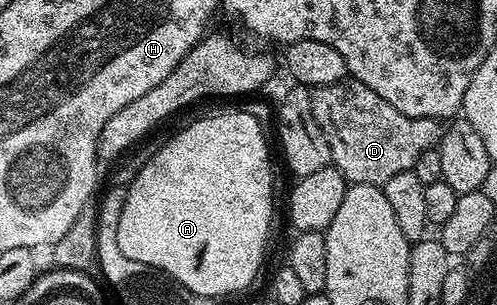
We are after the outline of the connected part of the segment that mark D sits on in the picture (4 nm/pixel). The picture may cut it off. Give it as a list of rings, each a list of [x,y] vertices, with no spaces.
[[[354,79],[344,80],[338,85],[320,85],[312,92],[313,119],[321,127],[325,139],[329,143],[331,164],[341,171],[341,175],[352,185],[383,186],[393,175],[401,175],[414,170],[417,159],[425,151],[436,148],[443,136],[444,126],[433,119],[413,119],[401,115],[397,107],[385,103],[377,91],[369,91],[365,83]]]

